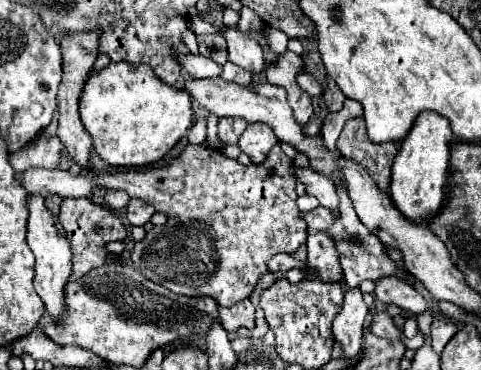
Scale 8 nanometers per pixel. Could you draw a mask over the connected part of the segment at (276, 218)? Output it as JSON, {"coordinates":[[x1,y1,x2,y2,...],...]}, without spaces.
{"coordinates":[[188,143,182,155,176,157,168,167,156,167,148,171,106,171,102,175,96,175,94,171,86,175,70,175,64,169,30,169,20,175,20,181,28,195,42,197,52,193,60,197,90,197,96,187,130,187,130,191,126,191,130,197,152,203,156,211,162,211,168,217,166,225,152,227,152,231,148,231,142,241,134,241,130,261,136,265,136,269,142,271,146,279,188,297,210,295,218,301,220,307,232,307,234,303,246,299,254,291,258,279,268,273,268,261,274,255,292,255,300,245,306,243,306,223,300,219,296,207,296,179,292,177,292,161,284,155,280,143,274,145,264,163,248,167,240,165,236,159,226,157,218,149]]}

